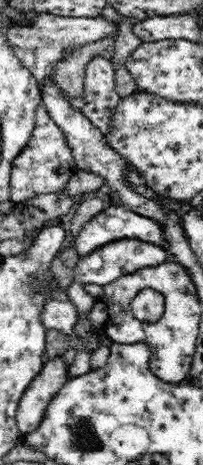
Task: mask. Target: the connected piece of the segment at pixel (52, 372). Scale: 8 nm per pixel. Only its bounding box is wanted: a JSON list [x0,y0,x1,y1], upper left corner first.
[16,356,68,435]

